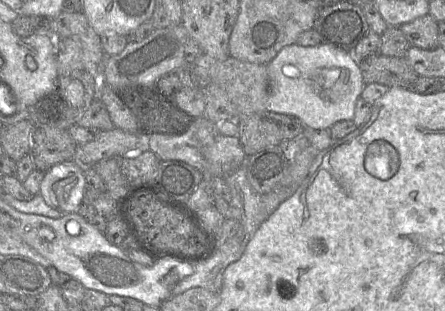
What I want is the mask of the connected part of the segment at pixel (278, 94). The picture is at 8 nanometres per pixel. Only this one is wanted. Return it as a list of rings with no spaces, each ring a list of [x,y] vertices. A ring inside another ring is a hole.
[[[289,45],[266,65],[268,99],[266,110],[293,116],[307,131],[328,130],[335,123],[352,120],[357,99],[365,83],[352,53],[345,53],[329,45]]]

